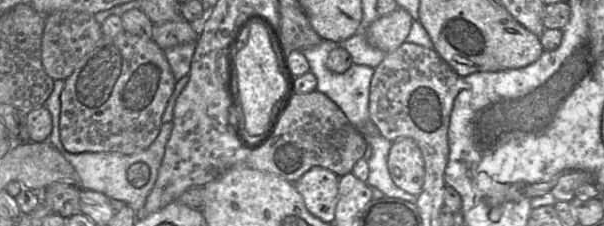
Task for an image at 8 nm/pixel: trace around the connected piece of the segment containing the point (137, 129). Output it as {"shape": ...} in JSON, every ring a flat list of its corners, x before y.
{"shape":[[123,31,114,37,102,36,93,50,65,80,60,96,60,140,73,154,83,152,120,152,132,155,147,149,159,134,162,115,174,91,176,80,165,52,152,38]]}

